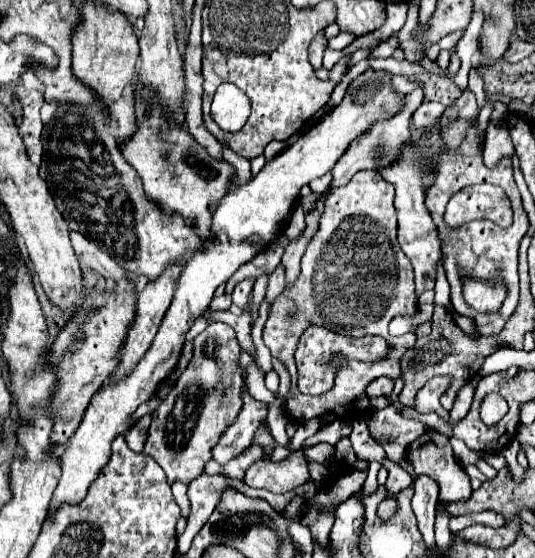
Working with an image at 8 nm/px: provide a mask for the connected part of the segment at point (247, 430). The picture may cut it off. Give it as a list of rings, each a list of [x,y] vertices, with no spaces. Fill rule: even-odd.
[[[244,391],[244,407],[240,411],[240,417],[236,419],[234,425],[228,427],[228,431],[224,433],[224,439],[220,439],[220,443],[212,451],[214,459],[226,465],[232,457],[248,449],[256,429],[266,421],[266,415],[268,415],[268,405],[254,401],[248,395],[248,391]]]

